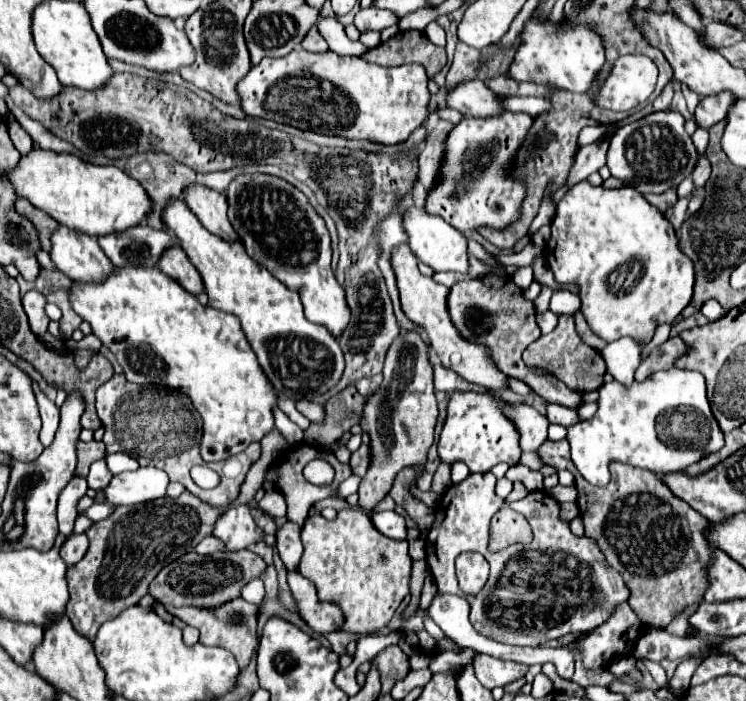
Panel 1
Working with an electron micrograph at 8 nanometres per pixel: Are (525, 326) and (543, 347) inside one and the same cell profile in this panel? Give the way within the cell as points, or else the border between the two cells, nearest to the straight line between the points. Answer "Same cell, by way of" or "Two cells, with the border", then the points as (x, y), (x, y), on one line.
Two cells, with the border (542, 334), (539, 339), (527, 347), (525, 361), (530, 366), (543, 368), (545, 371), (552, 373), (556, 378), (563, 381), (569, 389), (584, 393)

